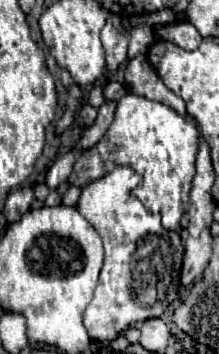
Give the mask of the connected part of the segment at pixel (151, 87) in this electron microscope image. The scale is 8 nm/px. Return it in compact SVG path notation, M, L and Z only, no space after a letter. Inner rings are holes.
M138 54L136 58L132 58L124 70L124 86L126 90L138 96L144 96L148 100L156 100L162 102L170 108L174 108L178 114L186 116L186 108L184 102L170 90L164 86L164 82L156 76L156 70L152 68L146 54Z

